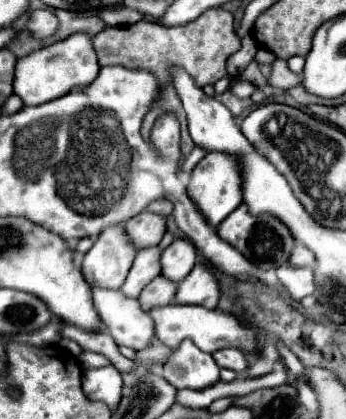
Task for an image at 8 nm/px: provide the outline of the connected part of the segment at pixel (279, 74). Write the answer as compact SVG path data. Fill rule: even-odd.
M275 59L275 61L271 63L271 77L267 79L267 83L269 83L271 87L291 89L291 87L295 87L295 85L301 83L301 77L295 75L295 73L291 73L291 71L287 69L287 61L285 61L285 59Z

